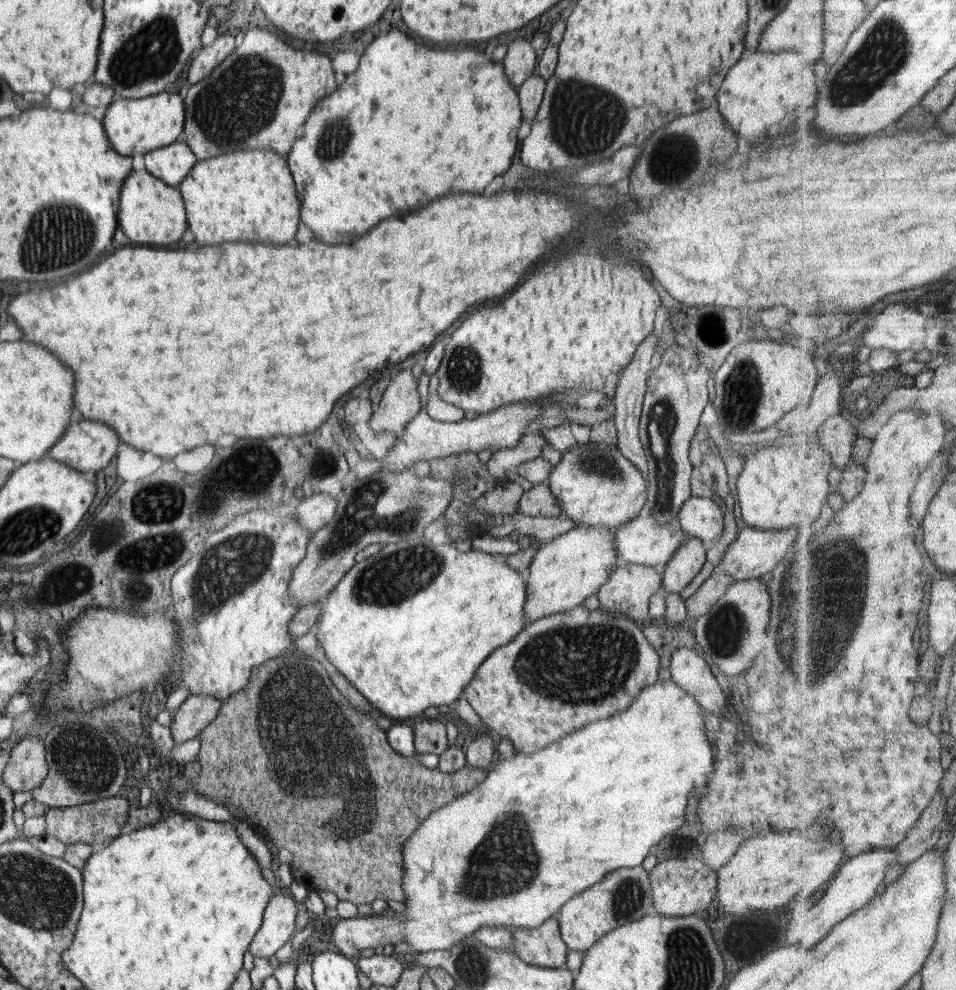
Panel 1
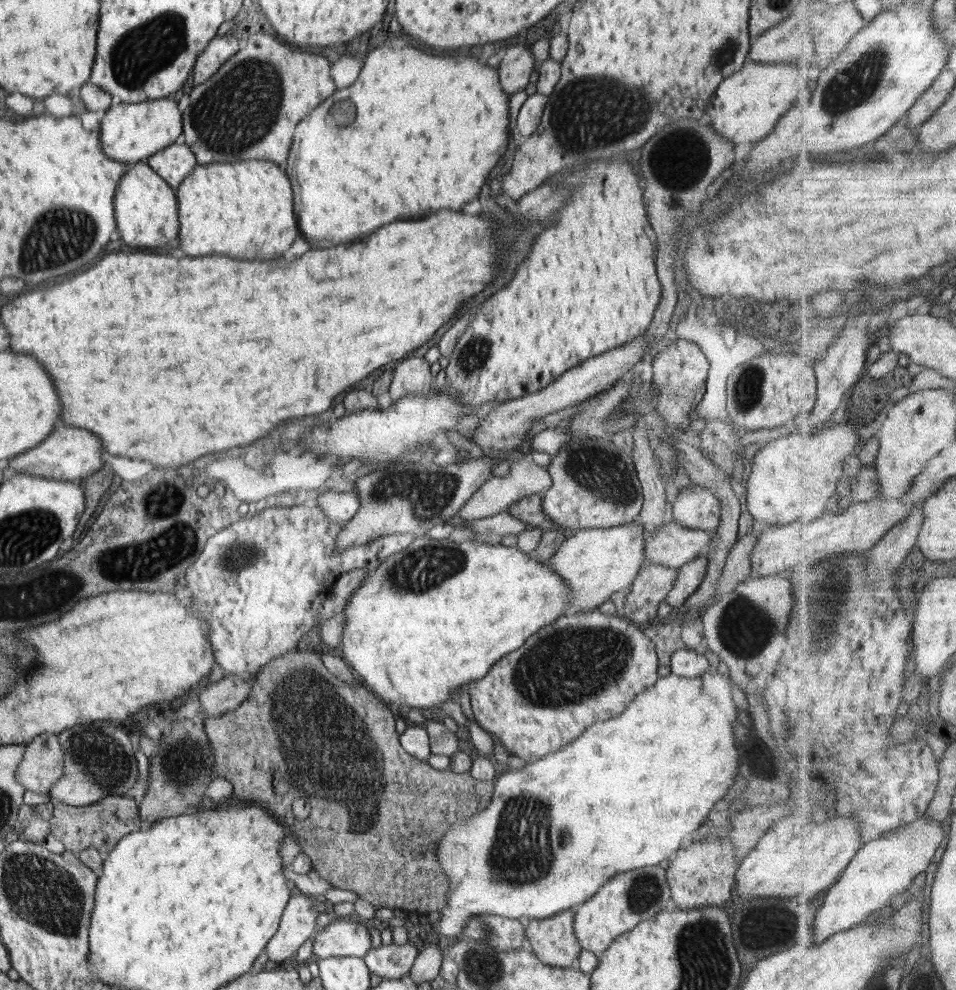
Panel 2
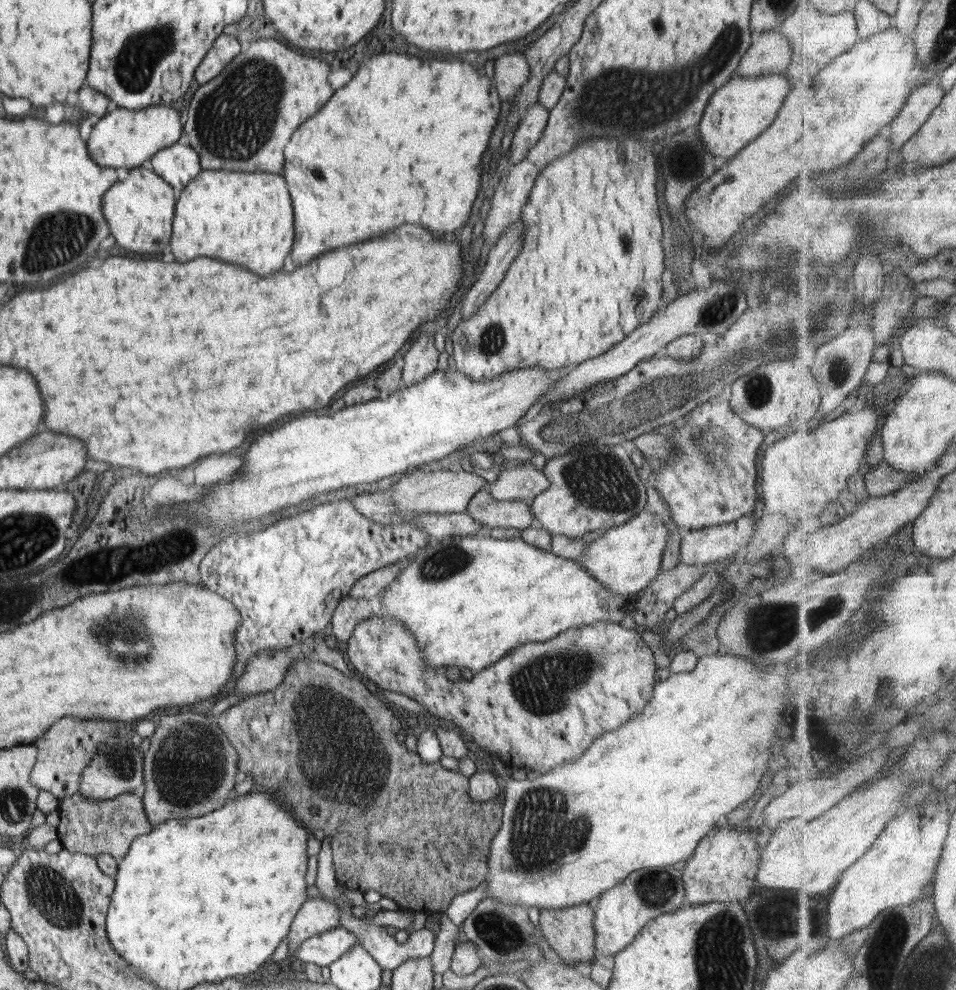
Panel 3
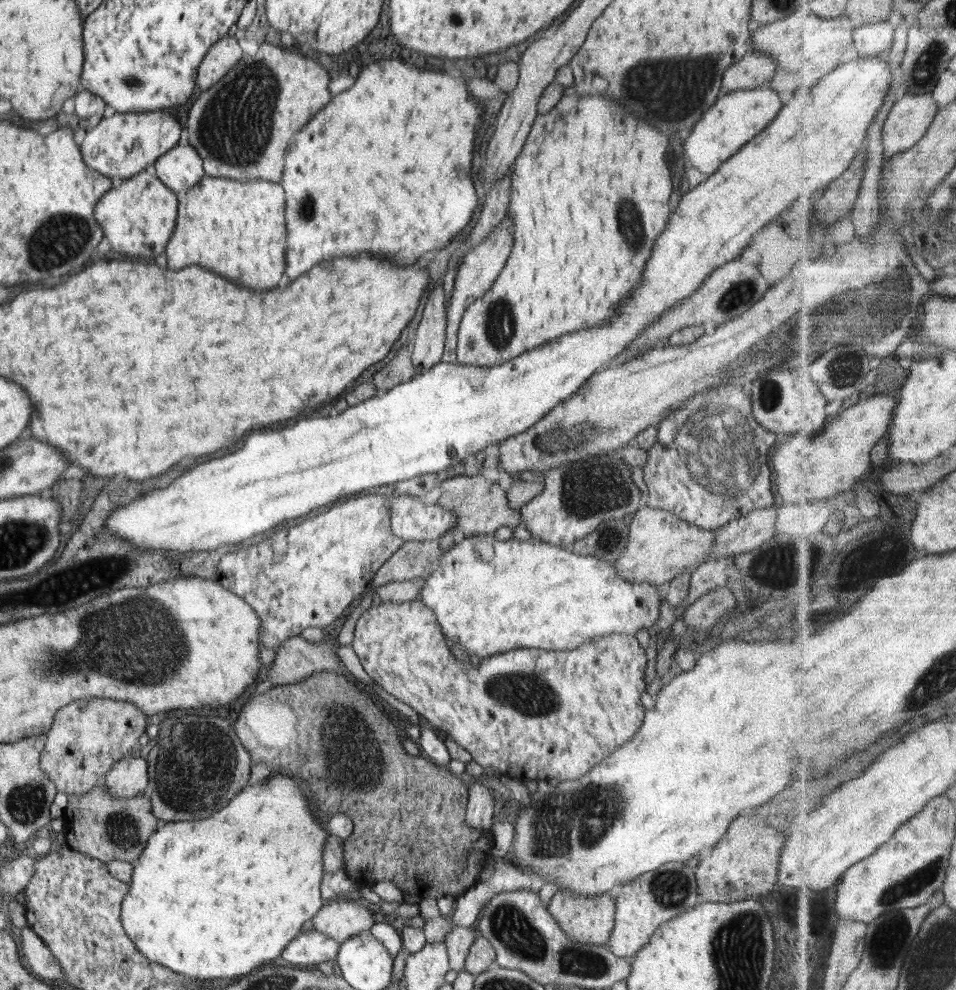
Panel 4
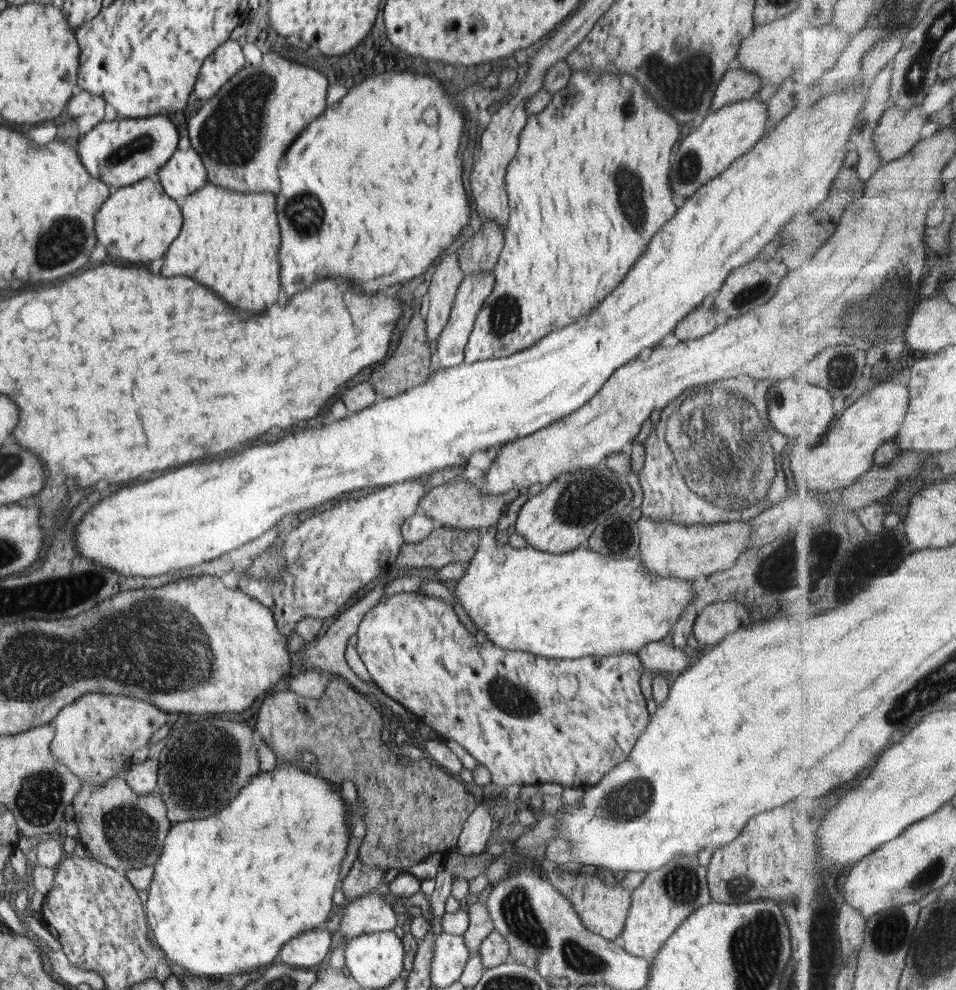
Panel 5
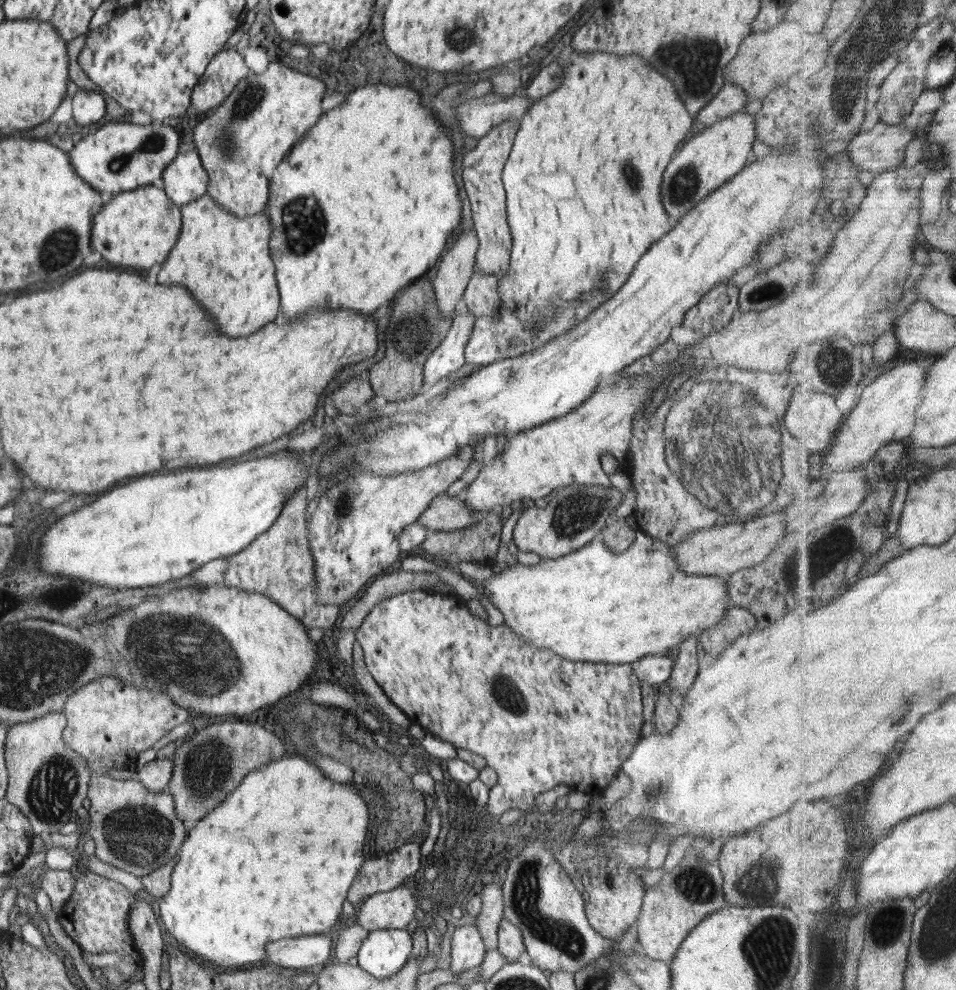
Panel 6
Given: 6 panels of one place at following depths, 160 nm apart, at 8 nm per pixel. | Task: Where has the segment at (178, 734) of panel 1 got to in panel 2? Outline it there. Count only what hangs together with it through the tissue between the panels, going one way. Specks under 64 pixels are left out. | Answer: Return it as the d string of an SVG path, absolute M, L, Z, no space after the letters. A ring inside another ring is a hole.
M226 676L218 682L199 689L197 699L203 710L200 720L204 721L206 717L217 717L240 707L246 697L250 697L254 680L255 676L247 682L236 676Z

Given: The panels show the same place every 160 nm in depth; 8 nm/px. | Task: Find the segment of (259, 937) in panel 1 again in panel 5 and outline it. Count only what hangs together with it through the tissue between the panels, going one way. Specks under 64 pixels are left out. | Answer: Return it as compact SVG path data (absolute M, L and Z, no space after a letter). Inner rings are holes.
M382 890L362 895L346 905L336 930L346 940L362 934L392 931L396 926L396 912L382 897Z

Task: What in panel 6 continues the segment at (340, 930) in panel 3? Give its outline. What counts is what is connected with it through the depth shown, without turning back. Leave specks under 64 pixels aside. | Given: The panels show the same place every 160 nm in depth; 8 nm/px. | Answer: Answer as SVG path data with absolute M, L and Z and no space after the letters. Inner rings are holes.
M329 933L276 940L266 947L267 963L284 968L309 968L325 963L333 942Z

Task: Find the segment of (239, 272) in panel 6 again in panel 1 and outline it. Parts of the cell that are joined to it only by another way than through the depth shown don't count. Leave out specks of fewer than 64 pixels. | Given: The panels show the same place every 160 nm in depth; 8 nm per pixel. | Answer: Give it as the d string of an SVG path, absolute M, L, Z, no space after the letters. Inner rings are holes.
M251 148L200 160L194 165L177 189L185 205L188 228L198 246L254 240L284 244L296 236L301 221L300 200L286 156L282 156Z

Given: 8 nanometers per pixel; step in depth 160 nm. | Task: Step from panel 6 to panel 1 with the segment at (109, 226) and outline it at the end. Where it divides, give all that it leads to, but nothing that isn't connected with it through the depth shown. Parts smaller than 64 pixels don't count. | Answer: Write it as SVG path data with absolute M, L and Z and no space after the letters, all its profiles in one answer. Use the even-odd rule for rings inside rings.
M132 169L120 192L118 222L124 234L140 244L170 244L188 228L185 205L177 187L169 186L147 170Z

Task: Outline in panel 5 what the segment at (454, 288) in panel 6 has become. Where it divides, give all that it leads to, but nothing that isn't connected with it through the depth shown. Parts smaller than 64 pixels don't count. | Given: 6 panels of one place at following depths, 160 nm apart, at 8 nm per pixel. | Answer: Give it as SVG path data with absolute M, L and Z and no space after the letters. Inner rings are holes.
M459 252L447 256L436 266L424 307L426 332L431 350L436 348L440 333L450 319L451 308L464 277Z

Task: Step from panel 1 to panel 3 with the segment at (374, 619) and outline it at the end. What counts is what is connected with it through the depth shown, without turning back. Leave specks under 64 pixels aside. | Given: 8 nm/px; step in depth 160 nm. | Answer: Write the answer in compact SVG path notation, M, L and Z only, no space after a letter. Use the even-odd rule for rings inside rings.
M476 534L465 537L452 536L438 542L432 542L425 550L420 550L413 555L411 563L401 570L401 573L392 581L385 591L381 593L381 608L373 612L372 617L388 617L389 619L399 620L404 623L414 634L420 648L423 648L425 654L424 665L432 670L442 670L442 668L456 667L459 670L468 668L475 675L482 672L484 668L501 660L502 657L513 650L513 648L528 643L544 642L558 636L561 632L566 632L570 628L582 628L590 626L600 621L620 623L630 615L632 608L629 606L630 598L620 595L606 588L599 580L596 580L588 571L575 559L567 559L555 555L552 551L540 549L526 543L522 538L517 539L494 539L488 534Z

